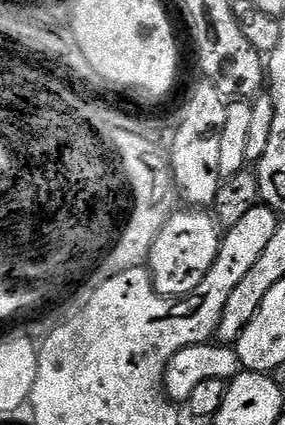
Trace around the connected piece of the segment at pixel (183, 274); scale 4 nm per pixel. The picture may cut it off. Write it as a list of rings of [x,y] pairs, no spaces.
[[[181,212],[178,216],[170,215],[167,223],[161,228],[161,233],[157,235],[147,257],[147,265],[153,271],[153,288],[161,296],[168,298],[184,298],[192,294],[197,289],[199,282],[203,280],[219,250],[223,239],[223,228],[216,215],[205,212]]]

